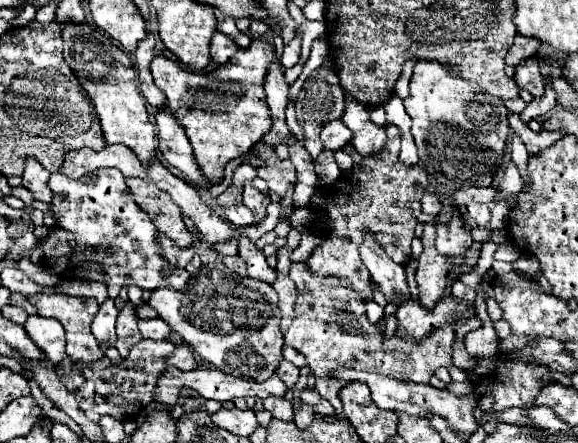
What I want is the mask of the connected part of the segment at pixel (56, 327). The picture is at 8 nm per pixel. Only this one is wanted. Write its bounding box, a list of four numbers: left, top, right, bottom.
[24,315,66,364]

